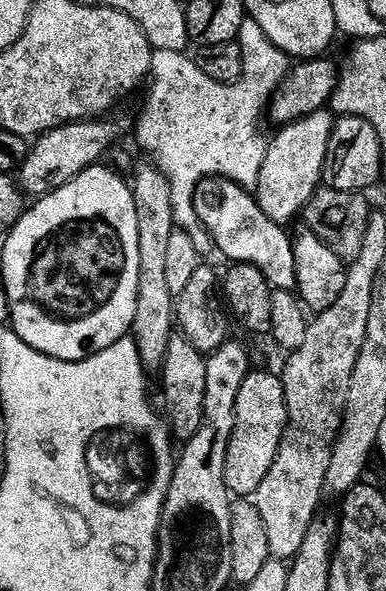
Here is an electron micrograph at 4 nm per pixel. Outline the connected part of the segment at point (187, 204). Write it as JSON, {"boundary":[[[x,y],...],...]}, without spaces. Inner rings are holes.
{"boundary":[[[252,21],[243,25],[239,42],[245,54],[245,75],[238,83],[220,83],[201,73],[200,66],[185,68],[181,61],[171,61],[165,51],[154,51],[153,69],[149,100],[145,103],[145,112],[137,123],[137,143],[146,151],[148,158],[157,164],[157,168],[167,177],[171,185],[171,205],[175,209],[175,221],[180,230],[186,231],[195,244],[195,249],[203,257],[214,254],[213,238],[205,230],[195,207],[195,193],[204,179],[230,179],[246,189],[256,188],[259,181],[259,169],[263,169],[263,157],[267,146],[267,135],[261,132],[261,122],[267,119],[273,94],[281,87],[282,80],[291,72],[291,60],[288,55],[276,47],[263,29]],[[217,95],[226,99],[225,107],[217,107]]]}

